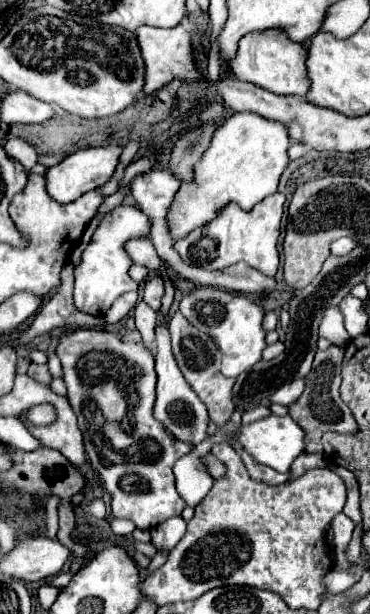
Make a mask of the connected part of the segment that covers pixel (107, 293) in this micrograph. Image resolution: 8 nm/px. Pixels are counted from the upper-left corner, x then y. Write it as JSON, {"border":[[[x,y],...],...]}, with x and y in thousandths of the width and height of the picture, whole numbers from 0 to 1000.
{"border":[[[314,336],[276,355],[254,375],[243,397],[222,410],[216,427],[200,433],[200,498],[205,505],[243,515],[281,515],[286,505],[335,476],[373,472],[373,463],[346,450],[357,423],[335,407],[341,394],[357,388],[405,388],[405,352],[395,352],[373,336]]]}

